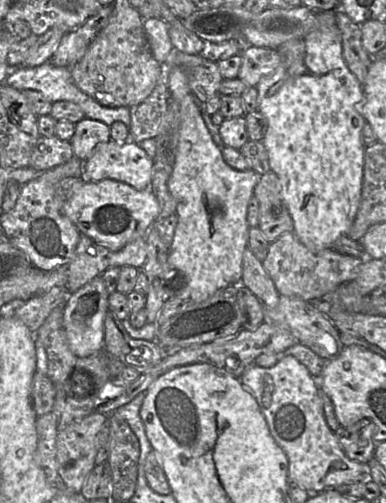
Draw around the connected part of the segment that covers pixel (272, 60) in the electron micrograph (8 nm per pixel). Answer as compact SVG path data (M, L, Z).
M250 46L243 53L238 78L248 87L256 86L259 81L272 74L279 66L281 57L276 49Z

